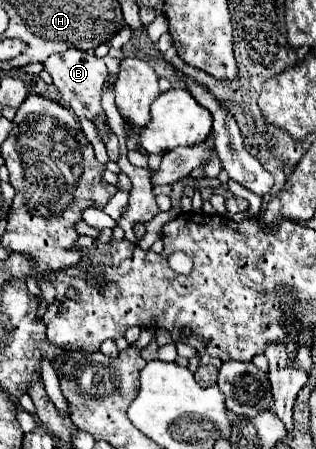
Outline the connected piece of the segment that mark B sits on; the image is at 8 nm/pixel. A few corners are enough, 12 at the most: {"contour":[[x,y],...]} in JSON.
{"contour":[[68,49],[50,55],[62,101],[106,125],[100,93],[108,77],[102,59]]}

